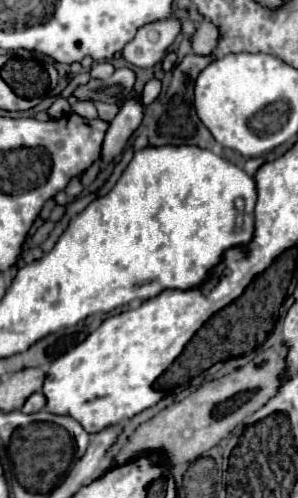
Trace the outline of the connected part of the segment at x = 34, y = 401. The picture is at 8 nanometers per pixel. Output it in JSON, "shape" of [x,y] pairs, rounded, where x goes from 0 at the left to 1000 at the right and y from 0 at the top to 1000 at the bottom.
{"shape":[[[107,789],[107,793],[87,801],[74,825],[81,825],[81,829],[121,829],[121,825],[148,821],[148,813],[154,813],[148,793],[141,793],[141,789]]]}

